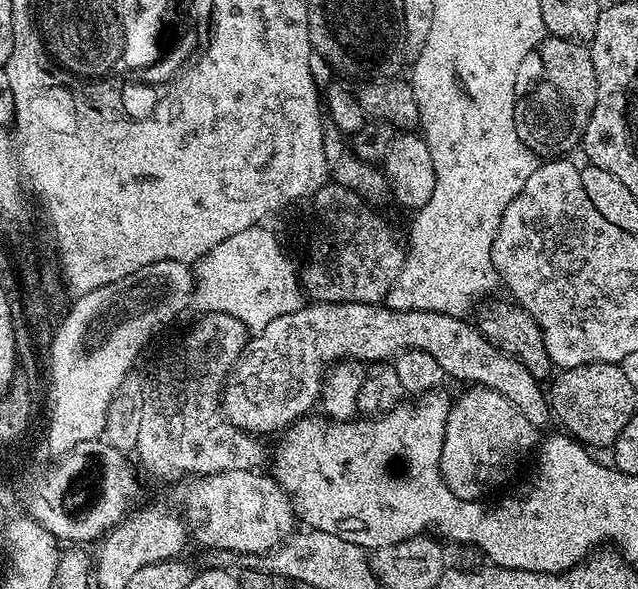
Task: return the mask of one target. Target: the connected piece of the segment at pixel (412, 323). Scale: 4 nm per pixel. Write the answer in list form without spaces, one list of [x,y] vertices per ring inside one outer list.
[[[315,301],[303,304],[300,309],[273,319],[272,323],[268,323],[263,330],[247,340],[244,351],[231,367],[226,384],[222,387],[220,402],[222,413],[227,421],[231,421],[237,429],[243,429],[246,433],[277,434],[279,431],[285,431],[298,418],[307,416],[313,410],[310,408],[313,405],[315,408],[319,404],[322,396],[322,378],[327,367],[345,362],[347,359],[354,363],[385,362],[387,359],[397,357],[403,349],[419,349],[428,351],[428,355],[432,355],[432,359],[440,363],[442,372],[447,378],[455,377],[458,381],[470,381],[466,383],[499,392],[538,431],[544,430],[545,425],[552,421],[552,410],[543,382],[529,374],[522,363],[512,359],[512,355],[504,355],[504,351],[492,347],[492,343],[484,339],[482,332],[468,322],[469,320],[460,317],[432,311],[409,309],[400,313],[397,309],[386,308],[382,303],[369,305]]]

